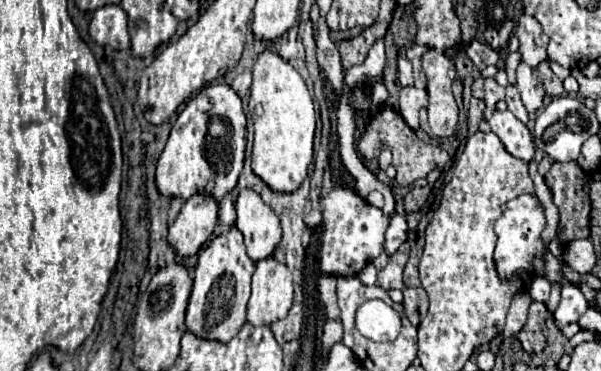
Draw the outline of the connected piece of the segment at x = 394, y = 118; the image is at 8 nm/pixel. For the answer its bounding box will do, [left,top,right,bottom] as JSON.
[357,105,449,187]

